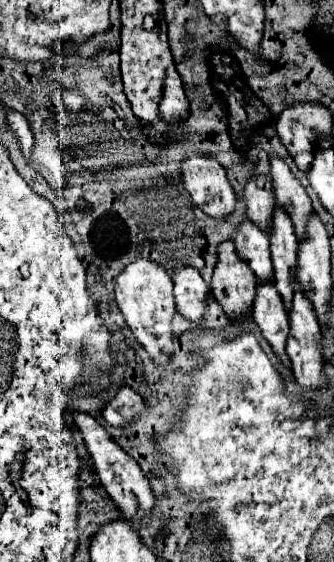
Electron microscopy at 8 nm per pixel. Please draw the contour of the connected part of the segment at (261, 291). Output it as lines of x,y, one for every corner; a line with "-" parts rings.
259,281
253,299
253,319
259,325
263,337
271,343
273,351
281,357
281,361
289,365
289,357
285,355
285,341
289,335
287,311
281,295
275,289
275,281

